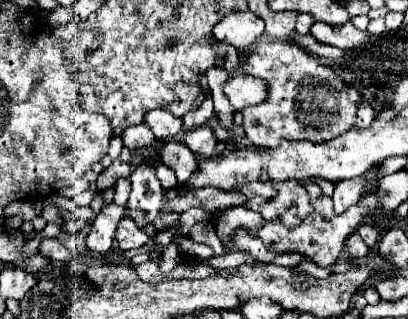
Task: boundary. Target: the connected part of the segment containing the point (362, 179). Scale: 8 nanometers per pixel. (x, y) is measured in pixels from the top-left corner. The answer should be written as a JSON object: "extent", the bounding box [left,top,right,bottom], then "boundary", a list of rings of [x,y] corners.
{"extent":[332,168,376,214],"boundary":[[[370,168],[366,174],[358,176],[358,178],[340,182],[332,194],[336,214],[342,214],[344,210],[348,210],[348,206],[354,206],[360,200],[362,192],[366,190],[368,180],[374,180],[374,178],[376,178],[376,168]]]}

